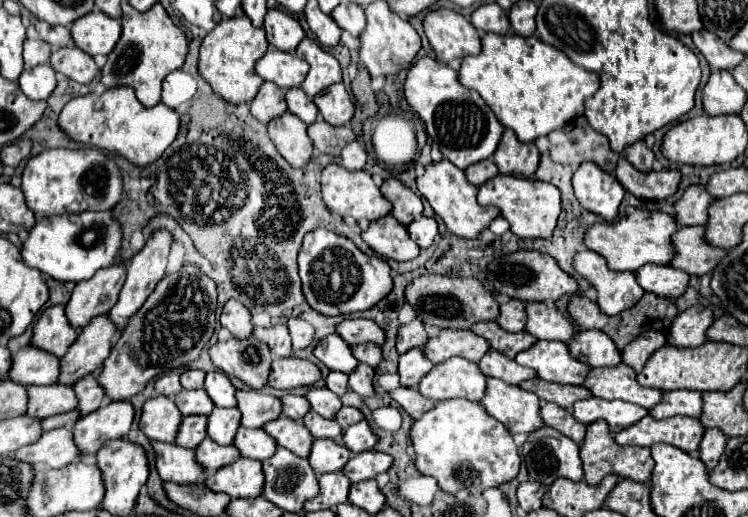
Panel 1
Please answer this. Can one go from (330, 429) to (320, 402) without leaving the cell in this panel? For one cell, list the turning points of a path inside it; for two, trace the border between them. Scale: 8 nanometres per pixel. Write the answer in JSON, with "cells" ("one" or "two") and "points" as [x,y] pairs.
{"cells":"two","points":[[310,409],[317,412],[318,415],[323,416],[323,418],[334,419]]}

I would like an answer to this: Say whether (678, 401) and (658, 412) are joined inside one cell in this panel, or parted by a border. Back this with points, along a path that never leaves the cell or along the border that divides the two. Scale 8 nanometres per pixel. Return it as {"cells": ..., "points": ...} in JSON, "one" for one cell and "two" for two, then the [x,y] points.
{"cells":"one","points":[[669,409]]}

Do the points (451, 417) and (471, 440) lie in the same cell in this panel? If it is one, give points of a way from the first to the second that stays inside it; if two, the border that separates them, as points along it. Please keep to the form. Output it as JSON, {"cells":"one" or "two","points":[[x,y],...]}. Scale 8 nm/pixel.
{"cells":"one","points":[[458,430]]}

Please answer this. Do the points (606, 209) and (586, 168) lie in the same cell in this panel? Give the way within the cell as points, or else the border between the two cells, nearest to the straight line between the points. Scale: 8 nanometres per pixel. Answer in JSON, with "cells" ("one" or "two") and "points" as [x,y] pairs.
{"cells":"one","points":[[607,203],[586,180]]}

